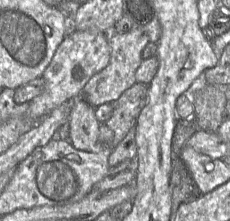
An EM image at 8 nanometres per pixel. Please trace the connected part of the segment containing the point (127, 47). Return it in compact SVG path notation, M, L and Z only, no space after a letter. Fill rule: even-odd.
M136 26L123 34L108 33L108 42L110 46L109 64L89 79L79 97L95 108L104 103L115 102L125 90L136 83L136 70L143 60L142 50L150 41L143 26Z

